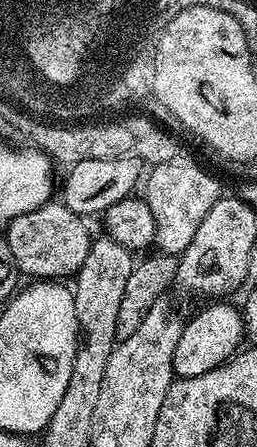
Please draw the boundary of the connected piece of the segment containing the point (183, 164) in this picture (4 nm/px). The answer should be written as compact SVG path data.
M170 157L163 163L152 164L150 173L143 183L143 198L151 209L151 217L155 217L156 250L162 255L180 256L182 251L191 245L191 237L199 230L199 224L207 213L211 213L211 205L223 197L221 183L209 171L204 171L197 163L189 159Z

